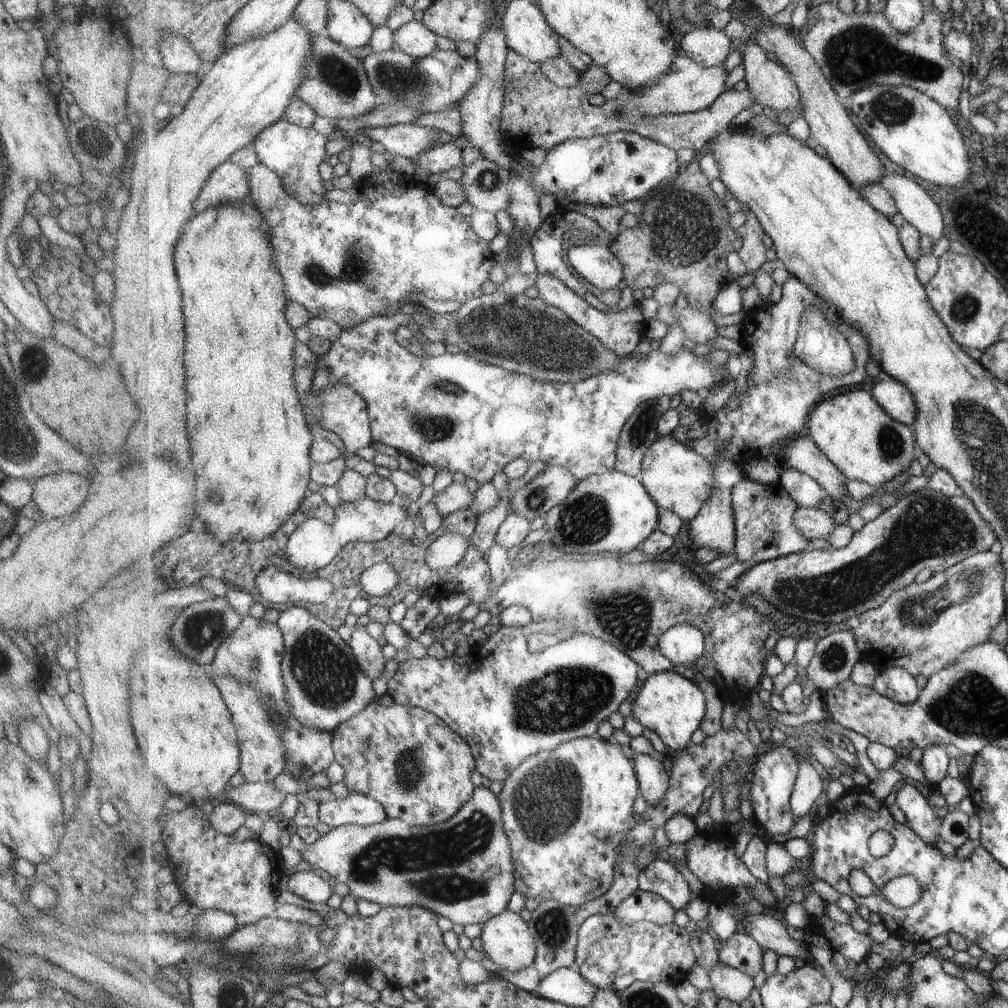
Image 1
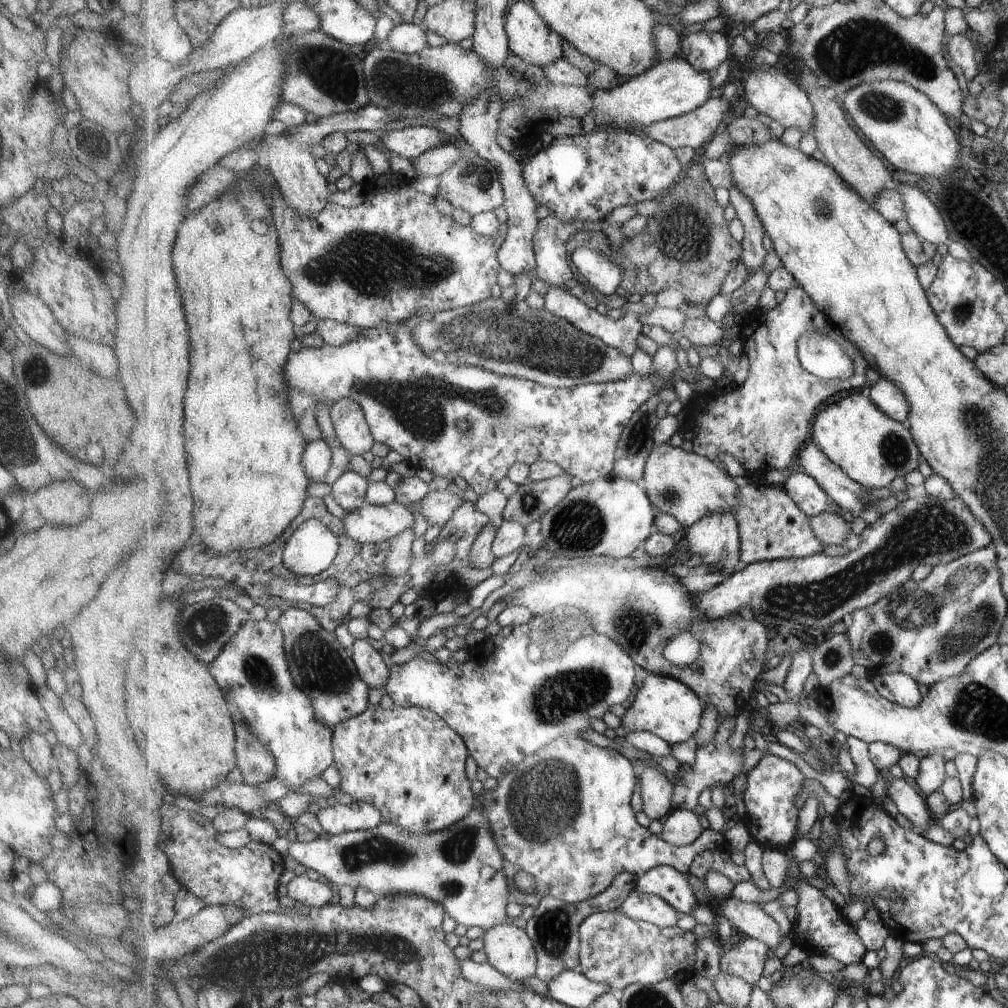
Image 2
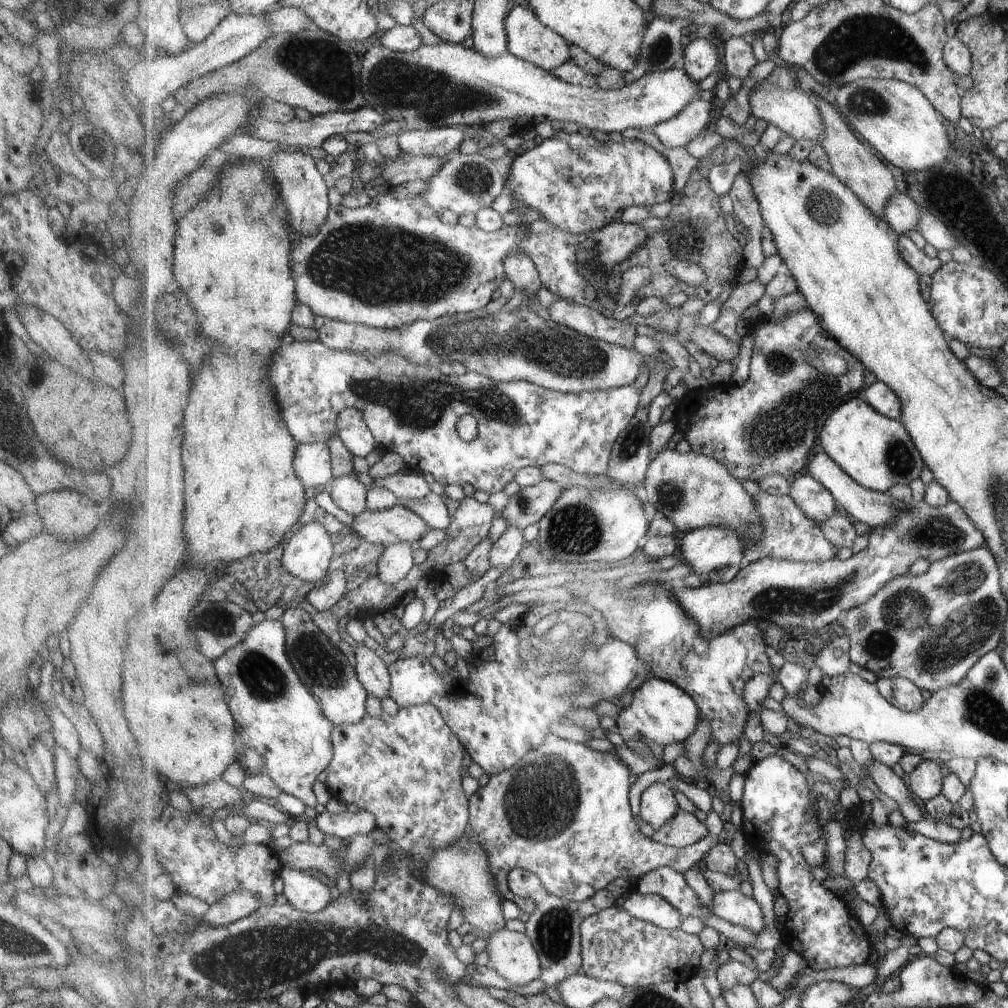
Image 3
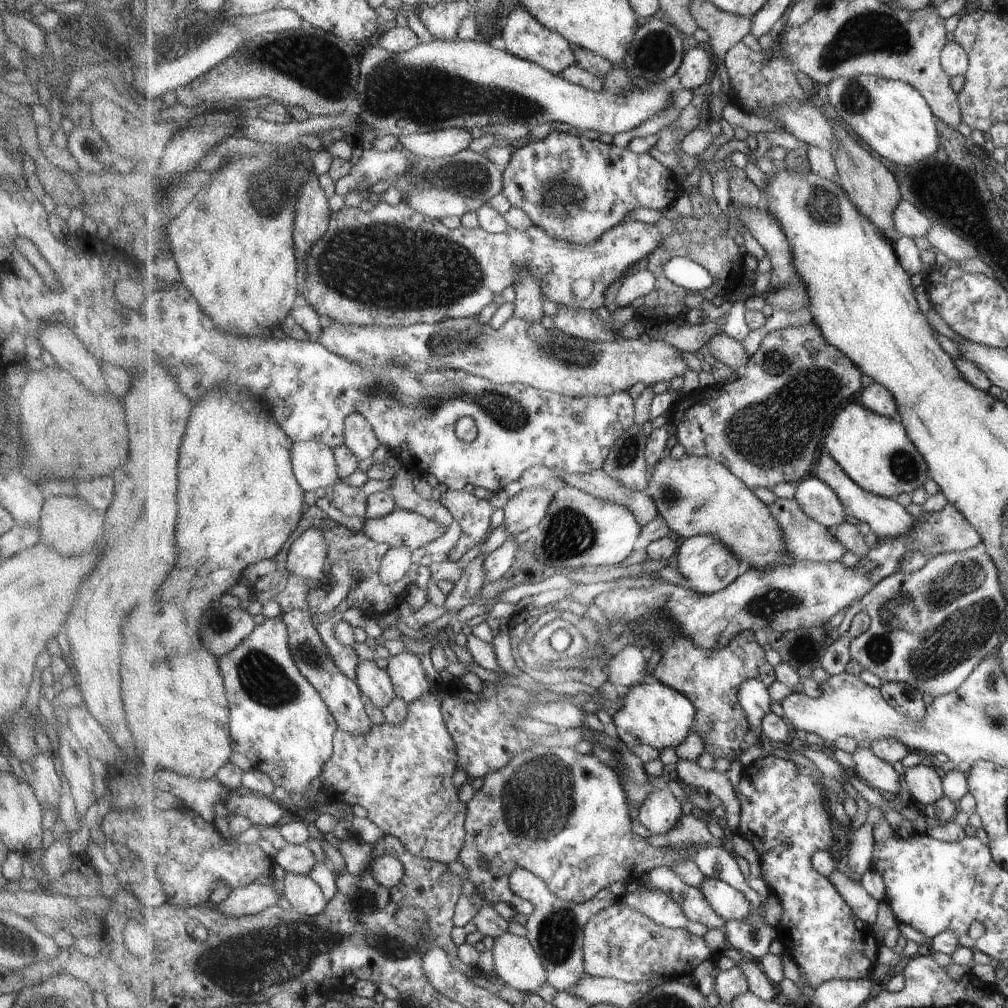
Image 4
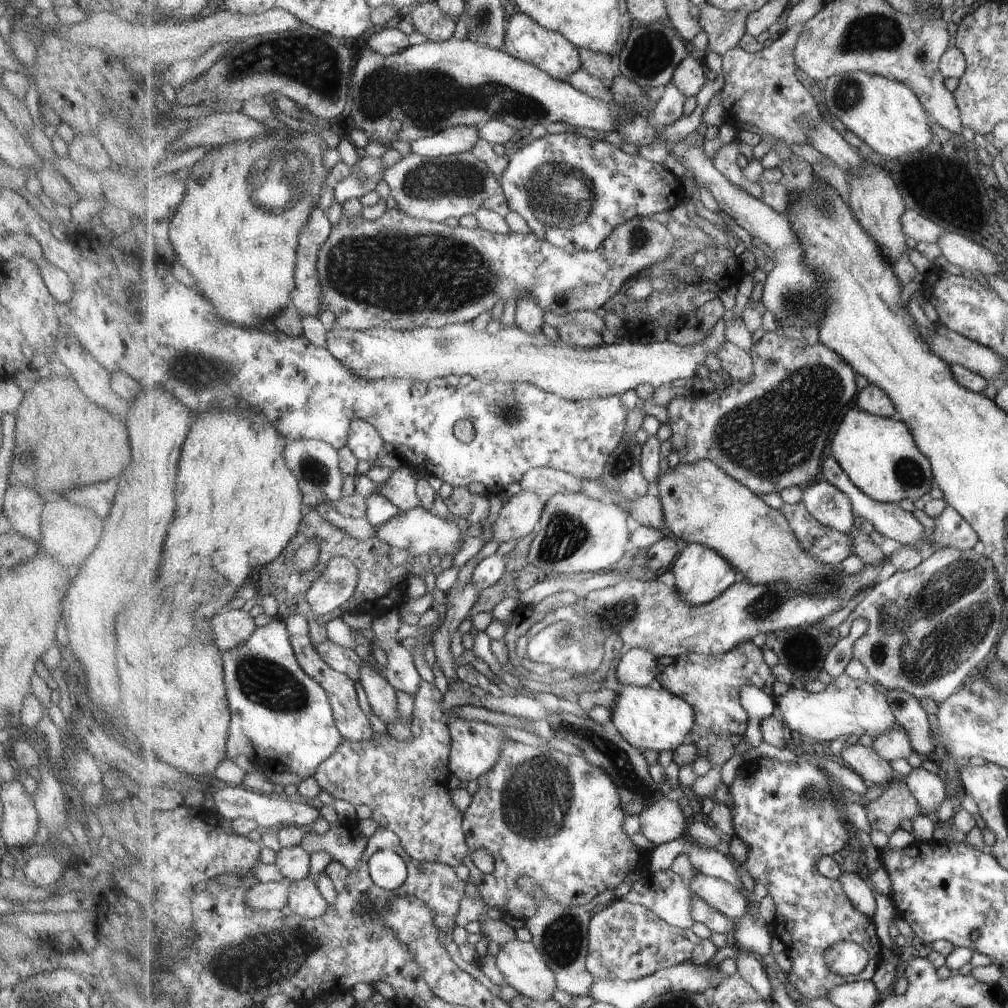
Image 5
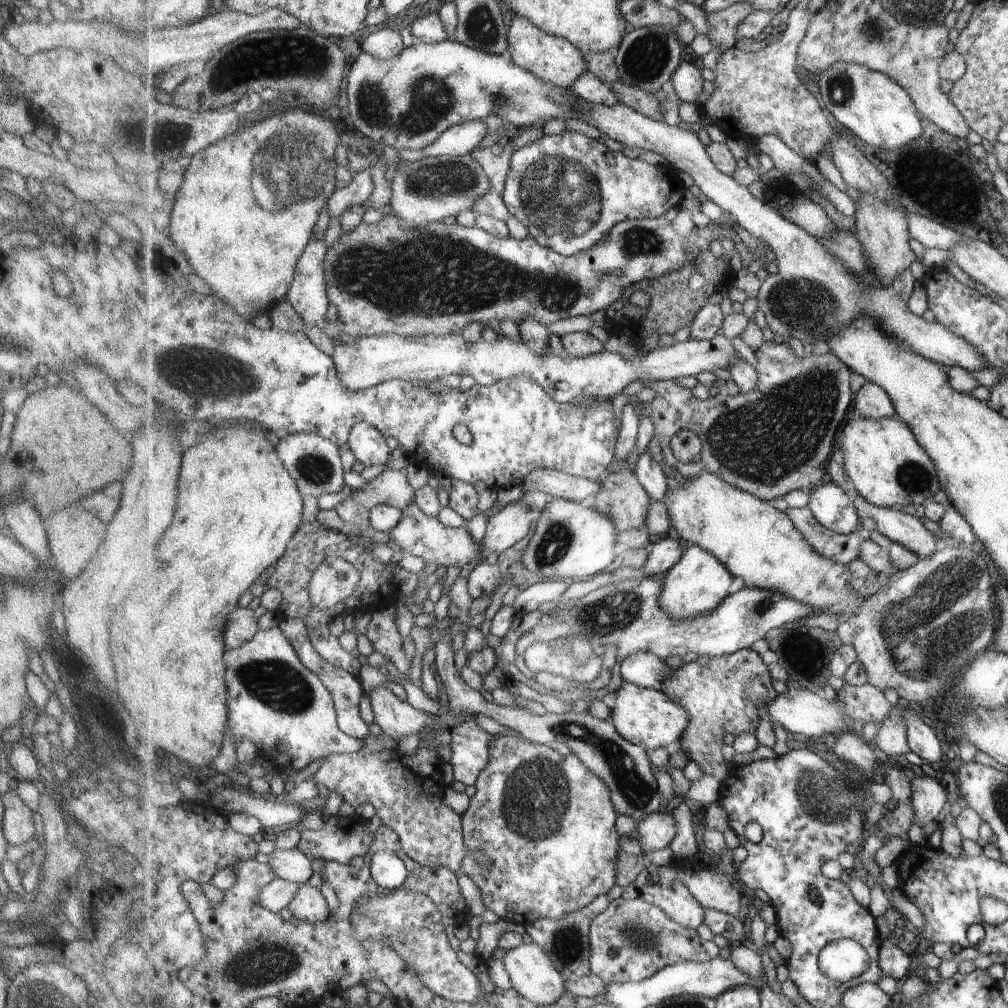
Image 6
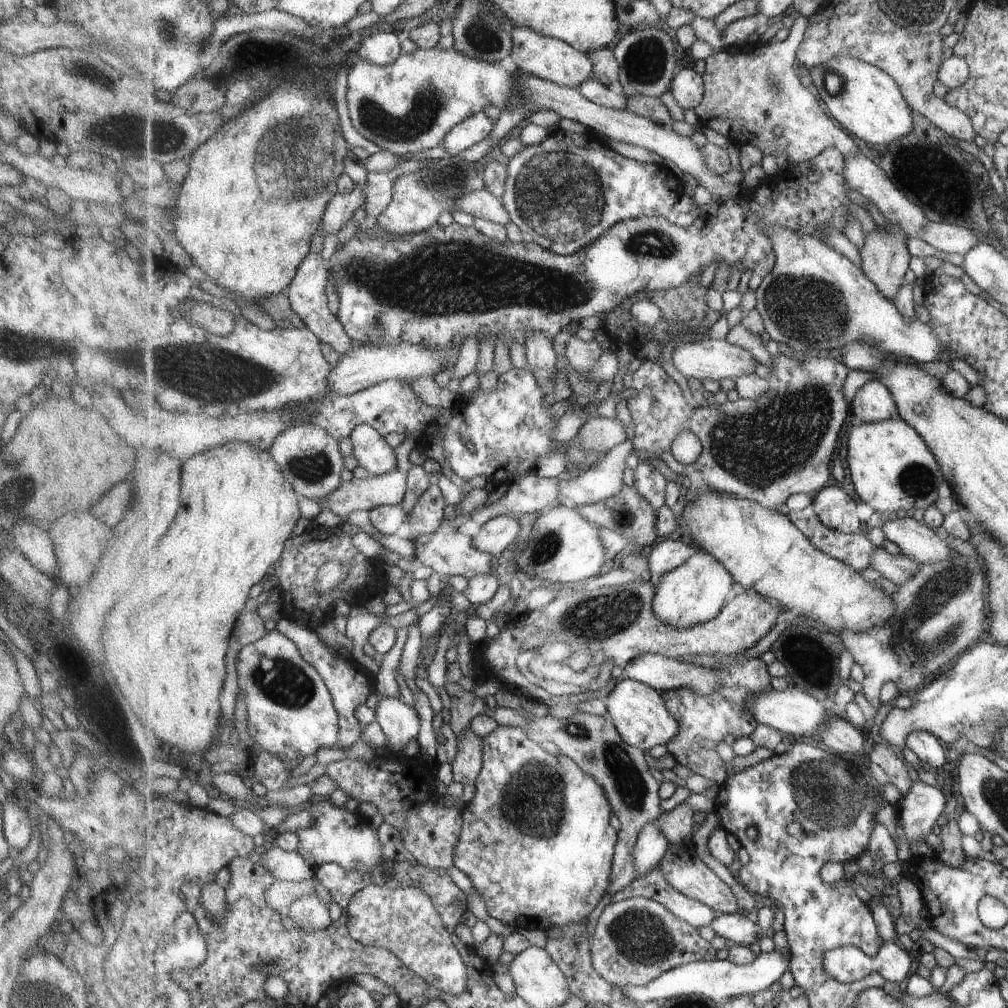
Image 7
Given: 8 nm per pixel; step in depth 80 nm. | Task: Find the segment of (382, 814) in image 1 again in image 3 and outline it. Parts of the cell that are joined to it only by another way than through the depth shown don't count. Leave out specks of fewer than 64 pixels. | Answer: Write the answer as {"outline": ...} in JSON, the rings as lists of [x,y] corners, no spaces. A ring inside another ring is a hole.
{"outline":[[[341,807],[321,808],[317,815],[317,825],[323,834],[334,834],[341,838],[353,834],[367,834],[377,828],[378,822],[372,812],[359,810],[352,814]]]}

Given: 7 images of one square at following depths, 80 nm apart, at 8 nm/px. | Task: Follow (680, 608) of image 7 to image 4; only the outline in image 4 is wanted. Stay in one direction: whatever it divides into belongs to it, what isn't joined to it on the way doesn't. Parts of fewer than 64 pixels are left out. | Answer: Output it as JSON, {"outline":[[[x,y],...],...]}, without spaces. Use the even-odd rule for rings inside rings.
{"outline":[[[701,535],[680,540],[680,550],[677,553],[676,568],[685,578],[683,585],[702,595],[712,595],[726,589],[740,576],[743,576],[750,566],[741,562],[724,544],[712,536]]]}

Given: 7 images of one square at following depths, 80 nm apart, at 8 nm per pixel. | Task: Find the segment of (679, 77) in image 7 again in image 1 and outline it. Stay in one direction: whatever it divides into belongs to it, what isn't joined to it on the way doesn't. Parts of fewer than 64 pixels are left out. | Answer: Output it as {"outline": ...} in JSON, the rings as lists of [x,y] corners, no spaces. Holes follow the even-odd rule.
{"outline":[[[708,24],[704,28],[692,28],[680,40],[681,54],[697,64],[709,67],[723,65],[731,54],[733,41],[722,30]]]}

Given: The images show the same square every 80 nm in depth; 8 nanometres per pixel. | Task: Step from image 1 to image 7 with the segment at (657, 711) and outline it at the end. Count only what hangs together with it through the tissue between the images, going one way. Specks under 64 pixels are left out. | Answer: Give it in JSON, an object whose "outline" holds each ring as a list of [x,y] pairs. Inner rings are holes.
{"outline":[[[621,679],[608,694],[609,719],[625,742],[640,750],[649,750],[657,745],[669,745],[681,732],[681,720],[665,704],[663,692],[641,684],[637,680]]]}

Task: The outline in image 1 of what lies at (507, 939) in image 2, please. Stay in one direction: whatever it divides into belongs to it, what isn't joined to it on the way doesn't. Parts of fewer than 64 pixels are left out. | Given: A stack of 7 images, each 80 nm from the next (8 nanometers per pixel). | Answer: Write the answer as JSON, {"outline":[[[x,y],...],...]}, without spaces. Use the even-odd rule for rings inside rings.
{"outline":[[[502,912],[494,916],[481,931],[487,957],[505,970],[521,970],[534,966],[536,940],[519,913]]]}

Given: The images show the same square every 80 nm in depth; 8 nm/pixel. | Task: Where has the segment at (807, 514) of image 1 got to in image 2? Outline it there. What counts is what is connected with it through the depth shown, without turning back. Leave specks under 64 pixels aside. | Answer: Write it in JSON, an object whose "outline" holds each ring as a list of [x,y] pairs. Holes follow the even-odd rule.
{"outline":[[[831,513],[809,517],[812,529],[825,544],[841,546],[851,536],[851,523],[843,516]]]}

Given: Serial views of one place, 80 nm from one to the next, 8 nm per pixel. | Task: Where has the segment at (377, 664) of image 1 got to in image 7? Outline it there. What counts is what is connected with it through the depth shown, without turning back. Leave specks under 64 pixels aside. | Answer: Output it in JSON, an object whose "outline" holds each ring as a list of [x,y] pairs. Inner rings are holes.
{"outline":[[[382,698],[375,708],[377,722],[387,736],[393,754],[403,755],[411,740],[418,739],[422,721],[417,710],[397,698]]]}

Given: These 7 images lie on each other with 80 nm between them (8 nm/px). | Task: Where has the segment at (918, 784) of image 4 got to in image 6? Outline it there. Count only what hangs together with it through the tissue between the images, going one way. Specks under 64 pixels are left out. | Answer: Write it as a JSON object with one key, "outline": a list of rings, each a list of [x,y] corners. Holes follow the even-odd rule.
{"outline":[[[927,775],[912,780],[911,806],[914,812],[914,823],[919,827],[927,822],[934,822],[947,804],[947,790],[939,779]]]}

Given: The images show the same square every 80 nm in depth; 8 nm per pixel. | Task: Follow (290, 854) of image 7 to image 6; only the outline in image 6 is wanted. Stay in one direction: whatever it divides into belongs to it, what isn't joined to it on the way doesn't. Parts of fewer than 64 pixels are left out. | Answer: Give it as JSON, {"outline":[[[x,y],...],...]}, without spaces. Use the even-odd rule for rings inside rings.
{"outline":[[[274,849],[267,857],[268,863],[279,878],[300,885],[308,882],[311,860],[301,849]]]}

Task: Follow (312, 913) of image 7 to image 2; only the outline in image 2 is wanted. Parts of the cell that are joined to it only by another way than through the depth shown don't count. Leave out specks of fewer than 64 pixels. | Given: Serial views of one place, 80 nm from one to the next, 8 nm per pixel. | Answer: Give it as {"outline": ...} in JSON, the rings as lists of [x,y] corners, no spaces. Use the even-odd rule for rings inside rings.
{"outline":[[[306,874],[294,876],[283,892],[294,901],[311,908],[321,908],[333,900],[331,884],[320,877],[311,878]]]}

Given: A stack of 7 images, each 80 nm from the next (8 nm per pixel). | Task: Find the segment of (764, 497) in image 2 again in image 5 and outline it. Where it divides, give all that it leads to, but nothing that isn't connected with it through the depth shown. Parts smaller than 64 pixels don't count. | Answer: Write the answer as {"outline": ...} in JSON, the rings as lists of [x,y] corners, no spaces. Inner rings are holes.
{"outline":[[[784,503],[780,511],[789,519],[801,544],[817,560],[837,568],[854,554],[854,538],[821,524],[803,503]]]}

